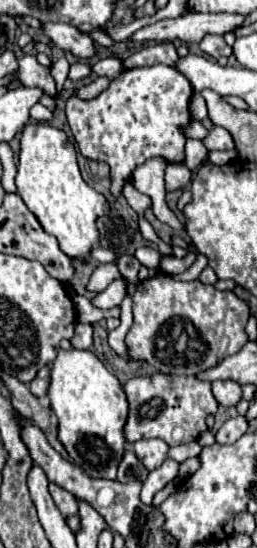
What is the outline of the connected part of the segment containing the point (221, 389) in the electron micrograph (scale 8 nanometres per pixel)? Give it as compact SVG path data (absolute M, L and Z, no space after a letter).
M215 380L213 396L221 406L237 406L237 402L241 400L241 386L233 380Z

